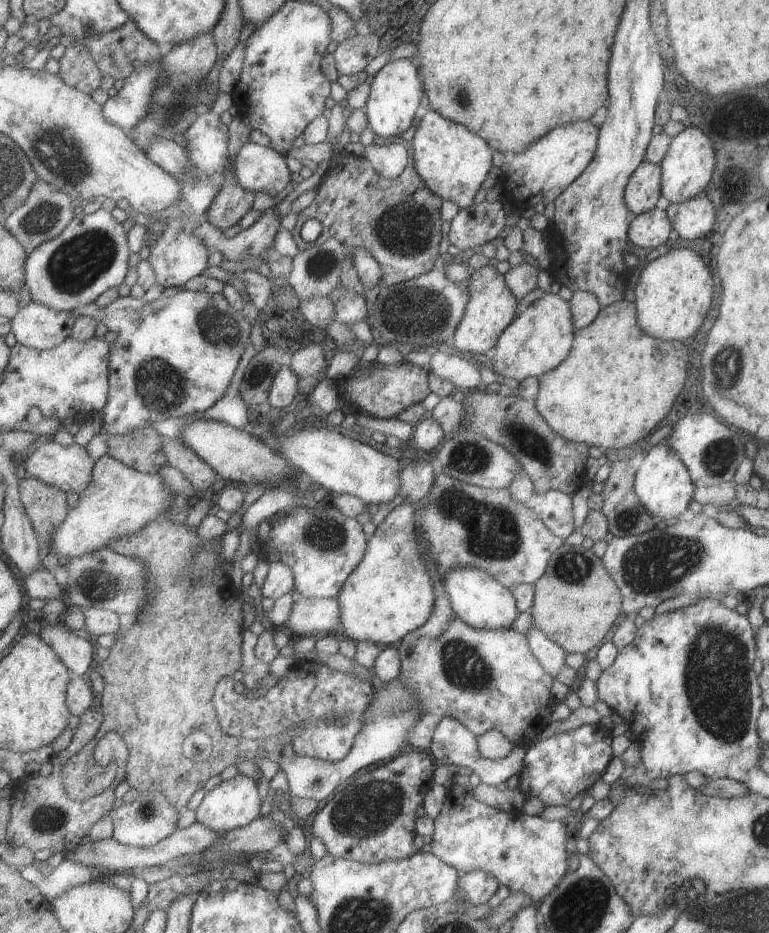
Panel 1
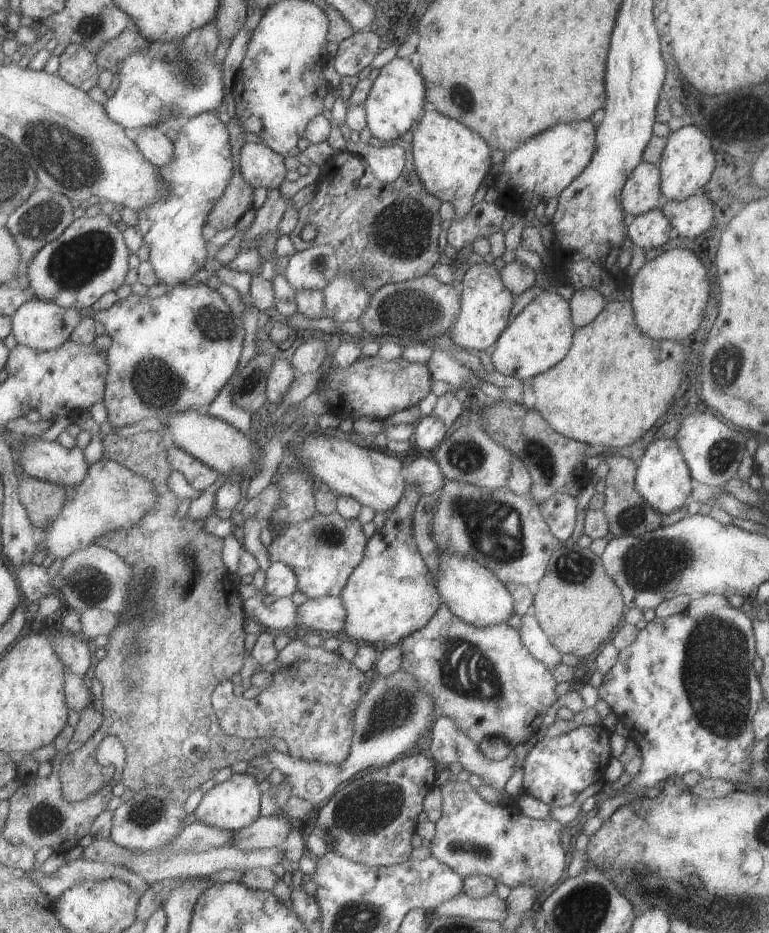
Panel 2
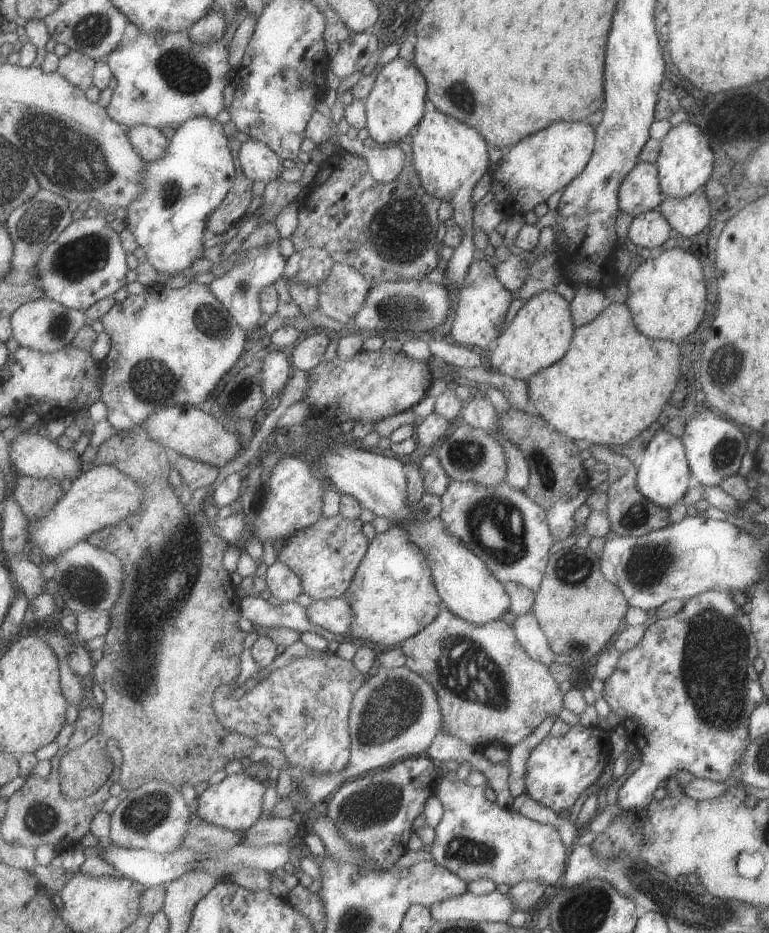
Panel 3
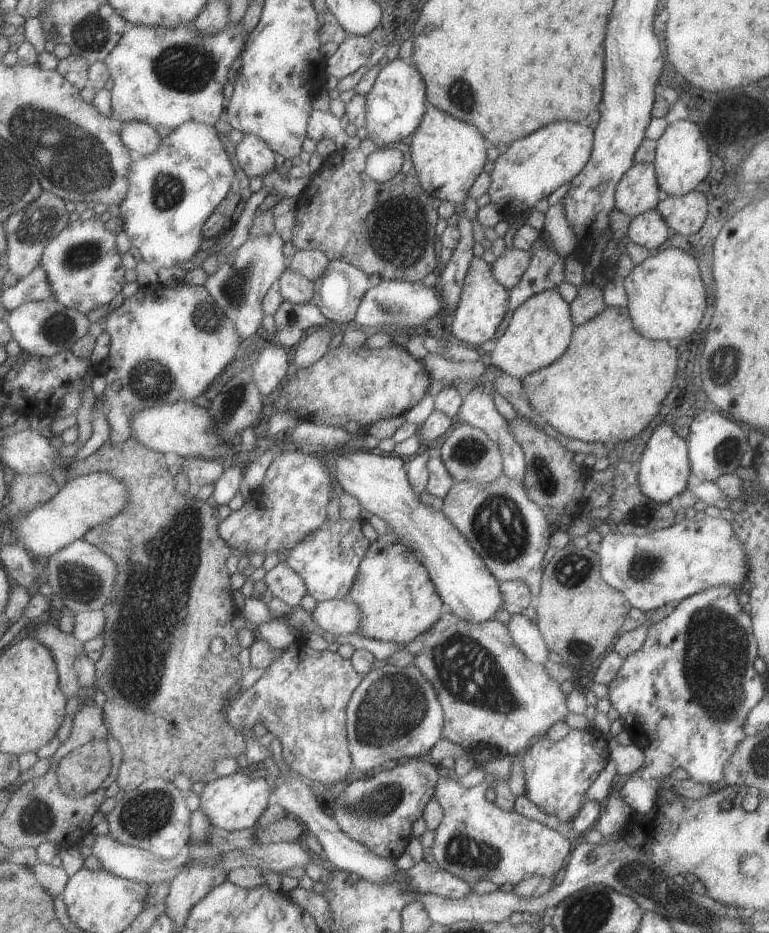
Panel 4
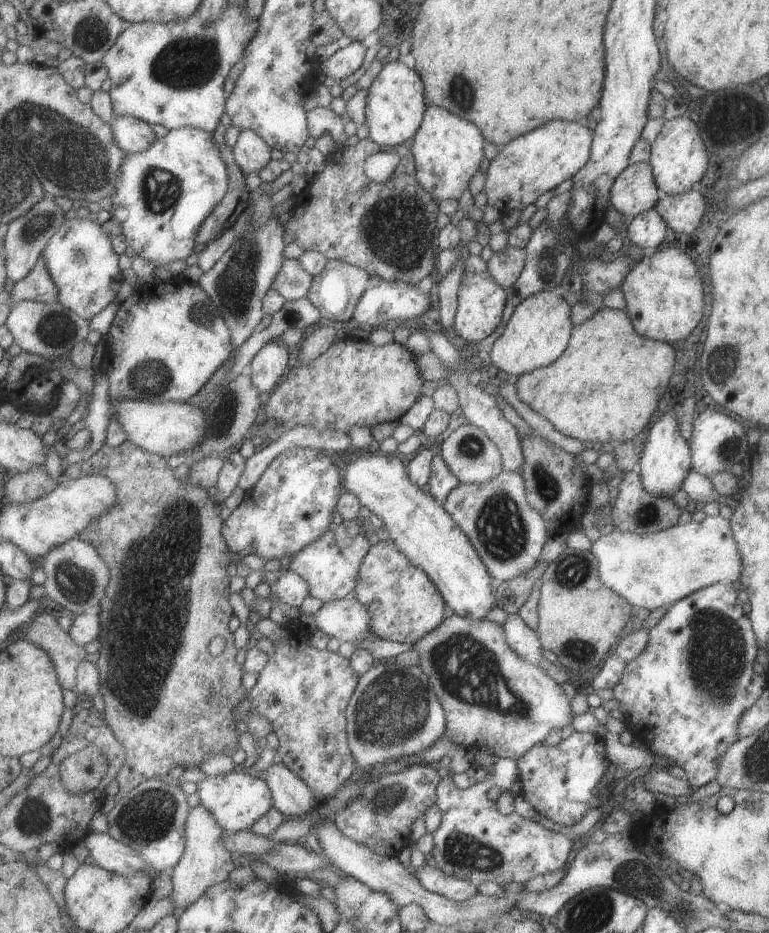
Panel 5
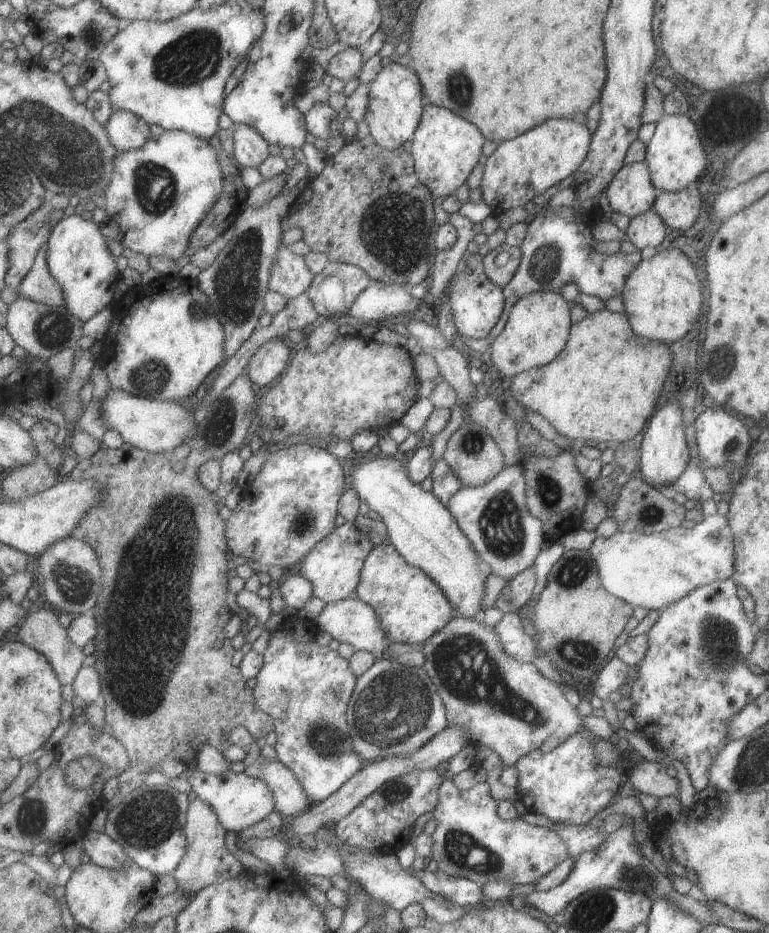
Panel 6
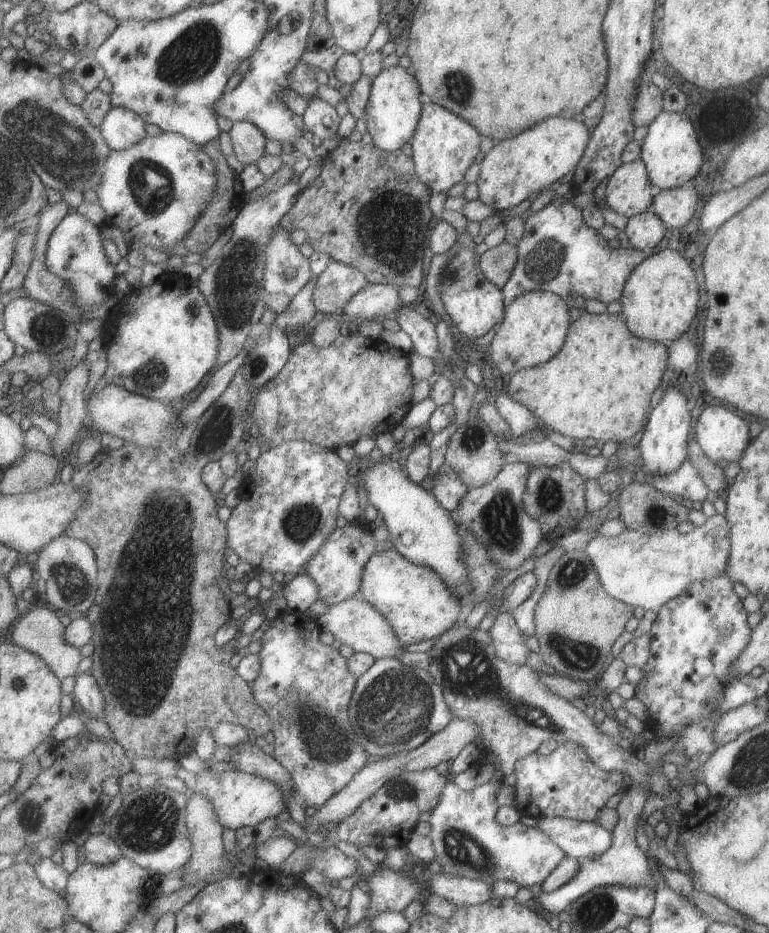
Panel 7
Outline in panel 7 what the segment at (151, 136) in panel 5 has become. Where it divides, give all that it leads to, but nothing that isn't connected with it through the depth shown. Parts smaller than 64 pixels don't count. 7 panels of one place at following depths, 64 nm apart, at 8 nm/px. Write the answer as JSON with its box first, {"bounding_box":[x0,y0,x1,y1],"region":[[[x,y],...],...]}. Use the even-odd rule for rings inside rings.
{"bounding_box":[99,106,148,151],"region":[[[114,106],[99,128],[111,150],[121,151],[132,148],[148,138],[145,126],[145,120],[133,110]]]}

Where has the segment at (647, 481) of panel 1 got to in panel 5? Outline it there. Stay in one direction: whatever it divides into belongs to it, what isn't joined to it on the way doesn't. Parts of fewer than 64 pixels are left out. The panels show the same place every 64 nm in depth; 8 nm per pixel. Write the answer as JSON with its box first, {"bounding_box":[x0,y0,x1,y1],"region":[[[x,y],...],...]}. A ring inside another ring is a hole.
{"bounding_box":[638,414,691,498],"region":[[[663,414],[651,422],[638,463],[643,490],[651,496],[669,498],[682,488],[685,475],[691,470],[690,448],[688,442],[680,435],[673,414]]]}

